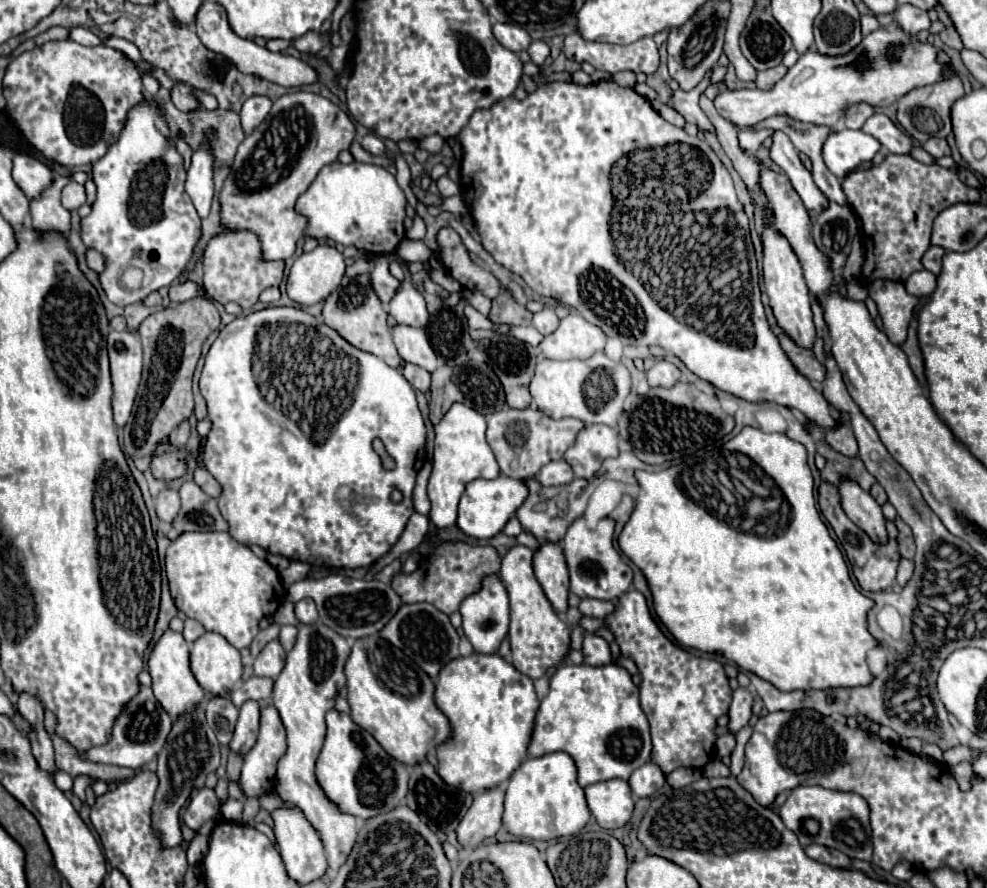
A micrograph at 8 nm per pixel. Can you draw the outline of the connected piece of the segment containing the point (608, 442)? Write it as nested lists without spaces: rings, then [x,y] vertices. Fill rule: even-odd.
[[[590,425],[584,431],[580,431],[578,441],[574,447],[570,447],[564,455],[564,459],[574,469],[576,477],[592,479],[602,461],[608,457],[618,457],[618,433],[608,425]]]

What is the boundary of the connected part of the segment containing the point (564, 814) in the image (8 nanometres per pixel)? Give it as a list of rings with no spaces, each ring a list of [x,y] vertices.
[[[568,753],[528,757],[508,779],[504,797],[504,827],[516,837],[550,841],[578,833],[590,819],[584,789],[576,781],[576,763]]]

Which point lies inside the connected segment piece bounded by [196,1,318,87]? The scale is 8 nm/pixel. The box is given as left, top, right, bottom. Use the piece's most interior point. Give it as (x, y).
(212, 26)

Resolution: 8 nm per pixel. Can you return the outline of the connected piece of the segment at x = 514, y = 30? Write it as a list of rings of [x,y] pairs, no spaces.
[[[496,23],[496,25],[492,27],[492,31],[494,31],[494,37],[498,39],[498,43],[502,43],[506,49],[510,49],[510,51],[514,51],[514,53],[528,49],[528,45],[532,43],[530,35],[528,35],[524,29],[516,27],[516,25]]]

